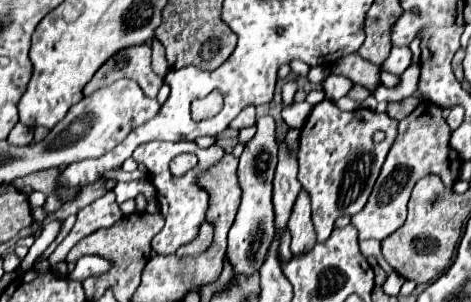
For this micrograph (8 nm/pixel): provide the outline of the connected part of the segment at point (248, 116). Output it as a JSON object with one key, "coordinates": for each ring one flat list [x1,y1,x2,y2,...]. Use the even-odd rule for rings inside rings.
{"coordinates":[[247,106,245,110,239,112,239,116,231,122,231,128,239,130,239,128,247,128,247,126,253,126,255,124,255,106]]}

